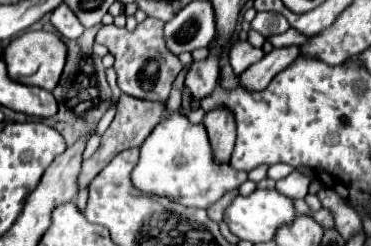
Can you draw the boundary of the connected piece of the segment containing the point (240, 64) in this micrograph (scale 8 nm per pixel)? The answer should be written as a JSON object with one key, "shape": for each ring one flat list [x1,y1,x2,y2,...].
{"shape":[[233,41,229,47,229,63,235,71,235,75,241,75,243,71,247,71,253,63,263,59,263,49,253,47,247,41]]}

